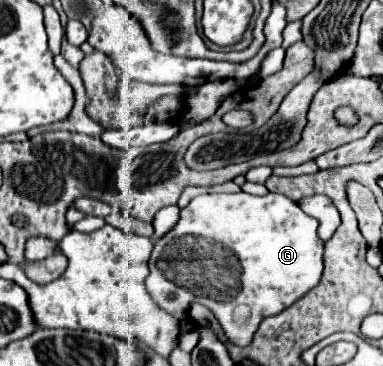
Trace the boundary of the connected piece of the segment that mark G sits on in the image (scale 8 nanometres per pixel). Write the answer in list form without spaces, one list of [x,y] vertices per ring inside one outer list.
[[[204,193],[204,195],[198,195],[194,197],[182,211],[180,211],[180,221],[176,223],[176,227],[172,231],[168,231],[162,239],[158,239],[154,243],[154,251],[152,251],[152,257],[150,257],[150,275],[146,279],[146,287],[152,295],[152,299],[170,315],[174,315],[176,319],[180,317],[186,317],[186,311],[188,311],[188,305],[190,303],[200,303],[204,307],[208,307],[216,319],[220,321],[224,333],[228,335],[228,339],[240,347],[248,345],[256,333],[256,327],[260,325],[260,321],[264,317],[270,317],[270,315],[278,315],[280,311],[284,311],[286,307],[290,307],[292,303],[296,303],[300,297],[304,297],[310,289],[314,289],[318,283],[320,283],[320,277],[322,277],[322,269],[324,269],[324,263],[322,263],[322,257],[324,257],[324,241],[318,237],[318,223],[316,219],[312,219],[310,215],[306,215],[298,203],[294,203],[292,199],[288,199],[286,195],[280,195],[280,193],[268,193],[264,197],[256,197],[256,195],[250,195],[250,193]]]

